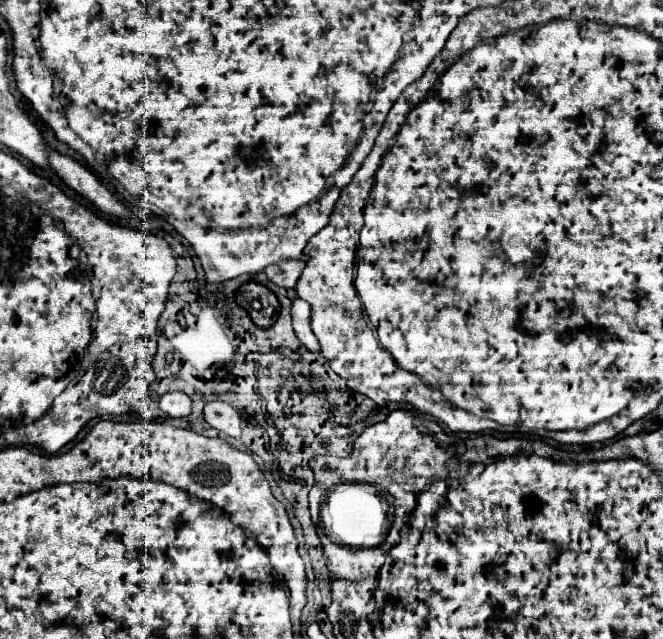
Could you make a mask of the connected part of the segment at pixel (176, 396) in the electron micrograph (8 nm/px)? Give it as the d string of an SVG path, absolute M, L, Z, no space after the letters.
M182 391L166 393L160 397L160 409L170 417L188 417L190 415L190 397Z

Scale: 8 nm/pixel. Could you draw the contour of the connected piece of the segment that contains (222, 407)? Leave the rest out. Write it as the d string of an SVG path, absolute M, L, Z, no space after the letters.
M212 401L204 407L204 419L214 429L230 437L240 437L240 415L232 405L222 401Z

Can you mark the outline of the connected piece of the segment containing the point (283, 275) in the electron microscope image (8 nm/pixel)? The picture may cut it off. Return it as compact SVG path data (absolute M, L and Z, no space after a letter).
M284 259L284 261L278 261L278 263L268 265L264 269L264 273L278 287L292 289L296 285L302 269L304 269L304 261L300 261L300 259Z

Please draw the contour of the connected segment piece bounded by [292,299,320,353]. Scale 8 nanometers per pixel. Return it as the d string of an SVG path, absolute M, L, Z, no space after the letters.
M294 299L292 303L292 323L294 323L294 331L296 337L300 339L300 343L314 353L320 353L320 345L318 339L314 337L312 329L310 329L310 305L302 299Z

